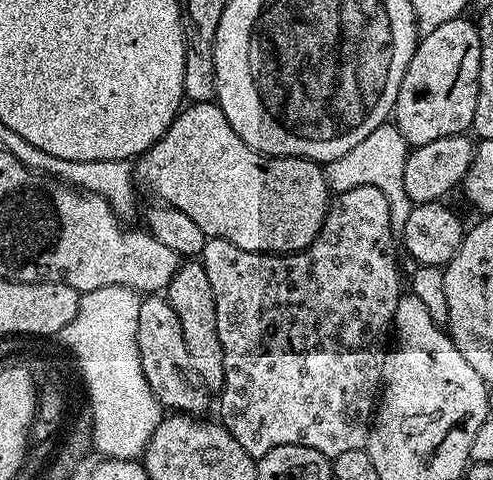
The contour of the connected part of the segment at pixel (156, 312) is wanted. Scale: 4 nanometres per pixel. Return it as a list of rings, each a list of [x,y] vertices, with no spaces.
[[[151,293],[139,300],[137,345],[145,381],[149,381],[149,389],[153,389],[153,397],[157,397],[159,406],[192,417],[202,416],[209,392],[197,369],[191,367],[193,361],[185,350],[185,333],[181,333],[181,321],[177,313],[173,313],[173,305],[169,305],[162,294]]]

